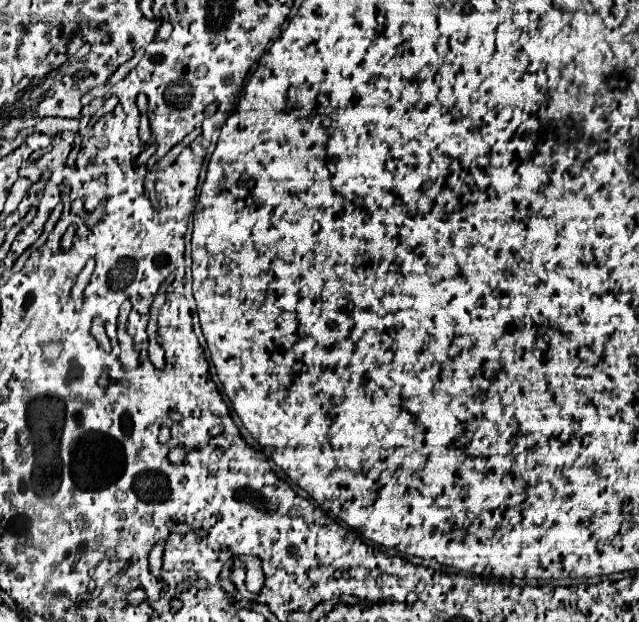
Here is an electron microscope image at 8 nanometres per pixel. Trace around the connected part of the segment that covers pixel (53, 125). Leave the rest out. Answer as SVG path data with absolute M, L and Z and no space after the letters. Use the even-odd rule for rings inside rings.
M46 117L35 125L35 131L48 134L52 139L57 133L78 127L76 120L56 120L56 117Z

